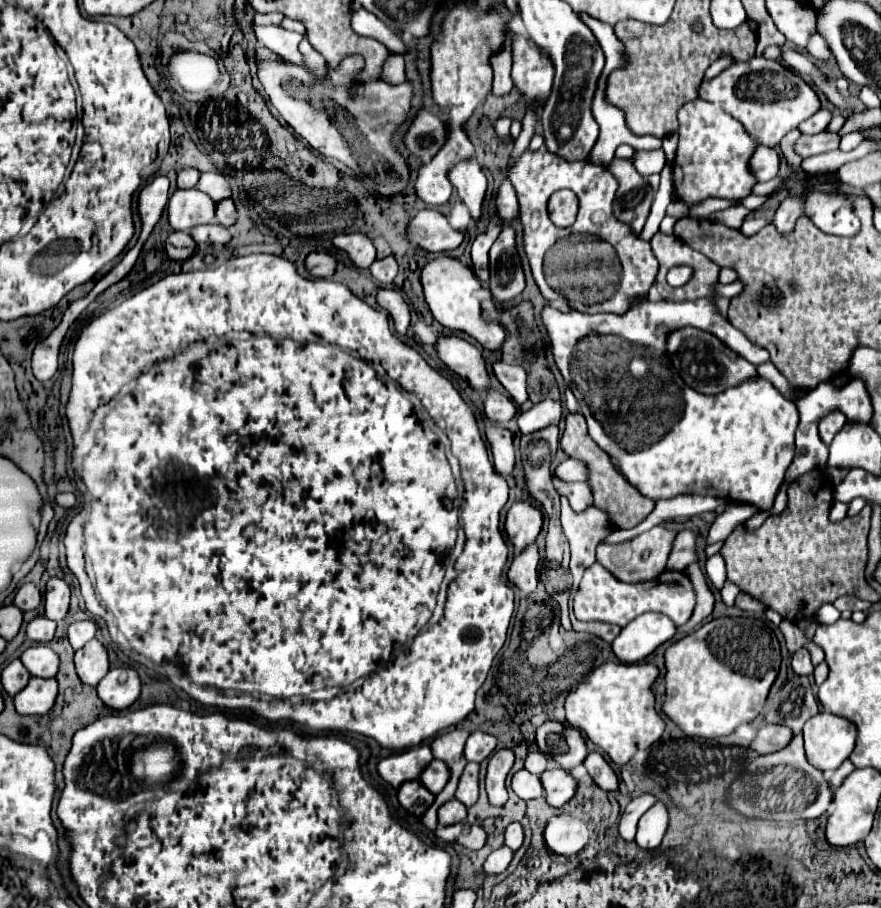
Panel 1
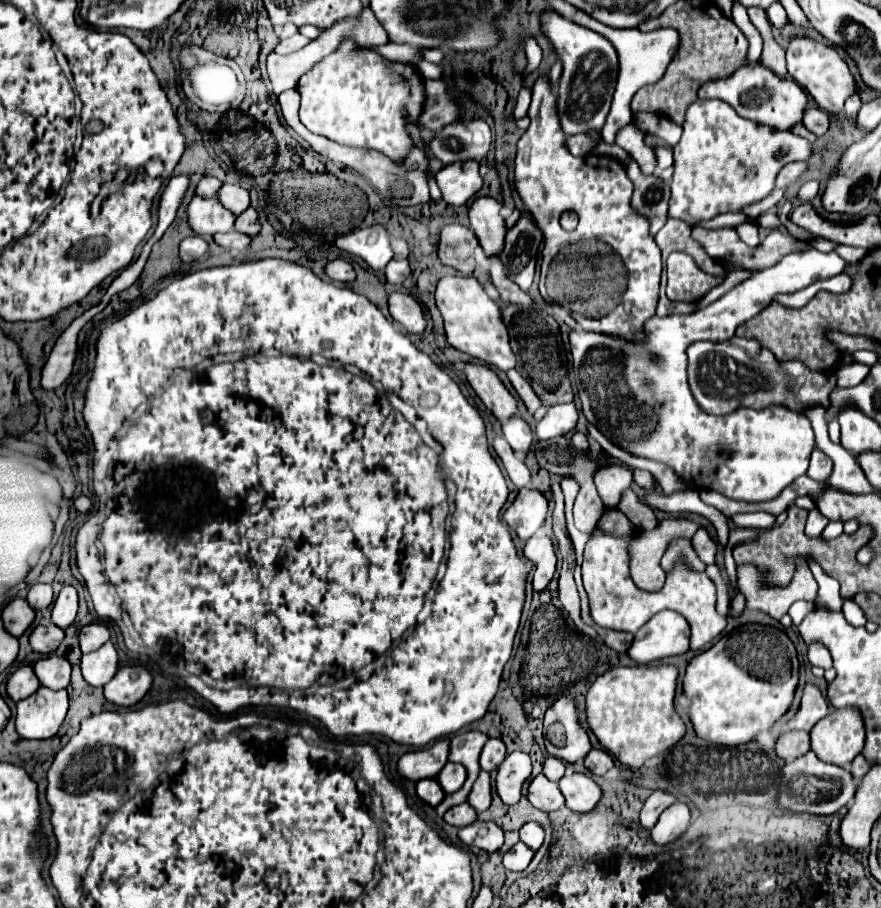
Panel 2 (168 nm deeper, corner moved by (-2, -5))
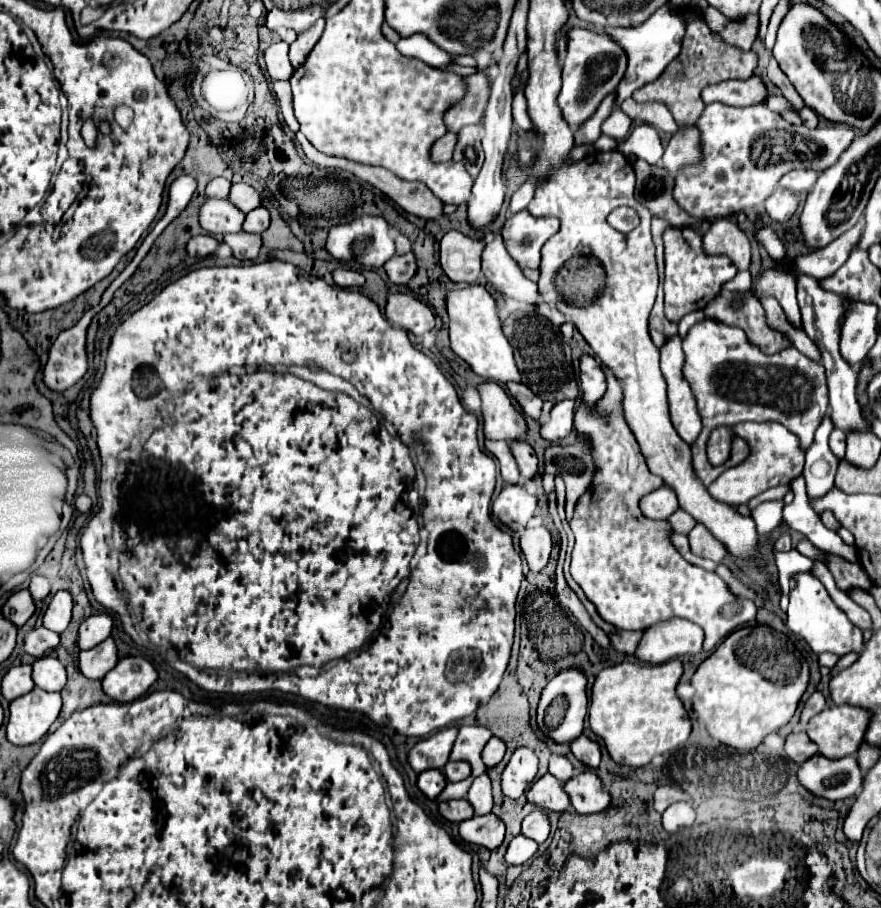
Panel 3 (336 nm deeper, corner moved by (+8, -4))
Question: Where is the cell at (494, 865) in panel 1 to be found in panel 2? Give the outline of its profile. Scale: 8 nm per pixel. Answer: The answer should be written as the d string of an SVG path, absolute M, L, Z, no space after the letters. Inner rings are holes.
M518 842L504 854L504 868L512 872L522 872L534 858L534 850L528 848L524 842Z

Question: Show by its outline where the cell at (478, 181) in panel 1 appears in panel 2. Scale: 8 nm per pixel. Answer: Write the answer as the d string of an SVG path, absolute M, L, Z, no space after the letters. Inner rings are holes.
M476 198L470 206L470 224L486 256L500 258L504 250L506 220L500 216L500 204L494 198Z

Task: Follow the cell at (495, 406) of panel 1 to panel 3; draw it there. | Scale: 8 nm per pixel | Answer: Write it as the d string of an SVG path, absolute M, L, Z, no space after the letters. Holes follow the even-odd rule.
M514 439L510 443L510 451L512 451L512 455L514 455L514 459L520 467L520 475L526 477L526 479L532 479L538 471L538 459L534 455L534 449L526 441Z

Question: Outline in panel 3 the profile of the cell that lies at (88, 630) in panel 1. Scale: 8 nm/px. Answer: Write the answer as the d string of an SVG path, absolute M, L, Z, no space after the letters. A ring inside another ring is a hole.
M108 613L92 615L84 619L78 629L78 647L80 649L96 647L100 641L110 637L110 631L112 631L112 617Z

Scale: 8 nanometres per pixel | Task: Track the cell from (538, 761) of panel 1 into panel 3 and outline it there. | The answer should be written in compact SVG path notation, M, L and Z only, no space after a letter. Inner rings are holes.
M552 755L550 757L550 763L548 763L548 771L560 779L560 781L566 781L572 777L572 763L566 759L566 757L560 757L560 755Z

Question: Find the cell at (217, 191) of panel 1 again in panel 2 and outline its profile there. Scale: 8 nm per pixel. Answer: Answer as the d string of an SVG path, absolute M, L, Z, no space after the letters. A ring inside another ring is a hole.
M224 184L222 192L218 192L218 200L228 210L232 210L236 216L250 206L250 194L248 194L248 190L242 188L242 186L236 186L236 184Z

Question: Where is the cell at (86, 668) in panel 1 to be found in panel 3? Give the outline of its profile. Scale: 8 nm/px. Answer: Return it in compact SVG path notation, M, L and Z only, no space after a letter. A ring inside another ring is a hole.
M112 637L104 639L98 647L92 647L88 651L80 651L80 671L84 677L88 679L104 679L104 675L114 669L118 661L116 655L116 645L112 641Z

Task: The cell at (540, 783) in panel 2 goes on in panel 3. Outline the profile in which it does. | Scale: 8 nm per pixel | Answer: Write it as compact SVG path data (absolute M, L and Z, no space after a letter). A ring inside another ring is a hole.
M542 775L540 779L534 781L534 785L526 791L528 803L534 803L540 809L546 811L568 811L572 809L568 795L564 795L562 785L550 775Z

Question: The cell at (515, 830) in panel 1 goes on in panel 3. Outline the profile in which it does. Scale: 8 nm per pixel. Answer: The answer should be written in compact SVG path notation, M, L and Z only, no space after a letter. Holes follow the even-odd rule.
M536 809L528 817L524 817L524 821L522 821L522 835L524 837L528 837L528 839L532 837L536 843L544 843L548 833L550 833L550 823L548 823L546 811Z

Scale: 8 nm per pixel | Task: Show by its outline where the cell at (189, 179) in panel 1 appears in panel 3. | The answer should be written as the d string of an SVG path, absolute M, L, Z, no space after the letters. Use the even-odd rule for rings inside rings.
M214 177L214 179L208 181L208 185L206 185L206 197L226 199L230 185L232 185L232 183L230 183L228 179L224 179L224 177Z

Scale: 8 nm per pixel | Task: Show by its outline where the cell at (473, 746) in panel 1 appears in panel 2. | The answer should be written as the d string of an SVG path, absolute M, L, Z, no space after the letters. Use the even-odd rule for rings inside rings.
M490 738L486 742L486 746L484 746L484 750L482 750L480 766L482 766L482 770L492 772L492 770L496 770L502 764L504 758L506 758L506 746L502 744L502 740Z

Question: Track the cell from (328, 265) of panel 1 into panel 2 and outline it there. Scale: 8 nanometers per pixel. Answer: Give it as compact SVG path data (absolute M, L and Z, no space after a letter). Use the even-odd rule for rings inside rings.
M332 260L326 266L326 274L328 274L330 280L342 282L342 284L350 284L350 282L356 280L356 272L354 272L352 264L346 262L346 260Z

